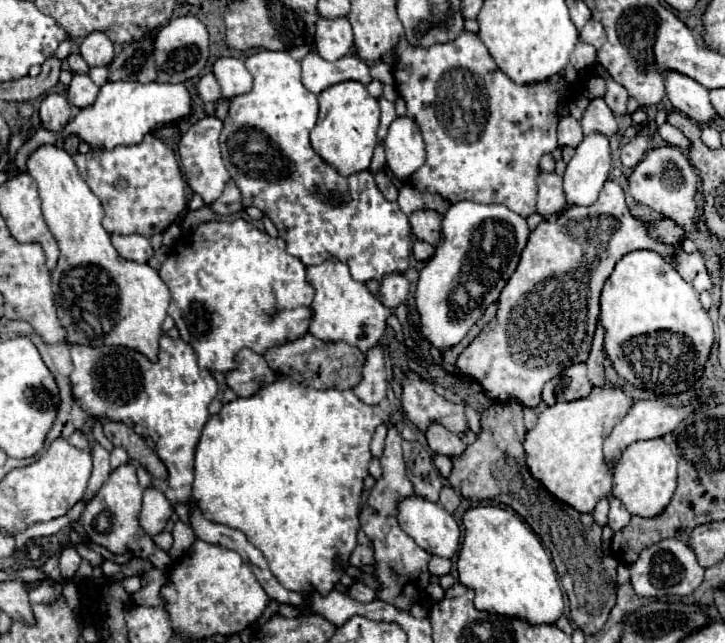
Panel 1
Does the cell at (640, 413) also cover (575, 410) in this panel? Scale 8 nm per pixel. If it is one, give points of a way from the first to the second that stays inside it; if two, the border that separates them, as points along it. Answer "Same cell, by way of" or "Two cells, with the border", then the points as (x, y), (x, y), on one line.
Two cells, with the border (615, 462), (607, 462), (605, 460), (603, 444), (608, 435), (614, 430), (614, 427), (630, 412), (635, 402)

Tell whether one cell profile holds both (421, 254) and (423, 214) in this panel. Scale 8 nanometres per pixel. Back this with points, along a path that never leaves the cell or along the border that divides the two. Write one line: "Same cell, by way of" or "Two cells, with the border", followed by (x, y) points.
Two cells, with the border (414, 240), (426, 241), (426, 243), (430, 243), (430, 245), (433, 245), (435, 248)

